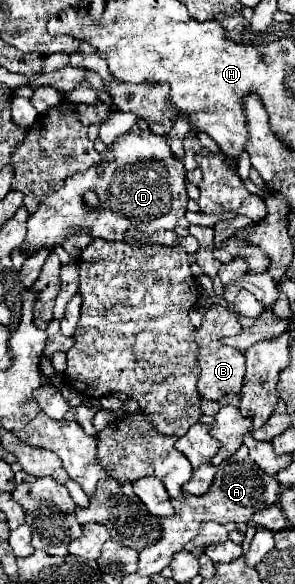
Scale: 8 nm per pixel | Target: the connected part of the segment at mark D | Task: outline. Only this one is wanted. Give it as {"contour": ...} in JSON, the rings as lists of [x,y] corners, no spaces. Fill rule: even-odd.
{"contour":[[[138,120],[130,132],[118,136],[112,144],[116,154],[114,162],[102,162],[104,176],[96,174],[96,168],[78,172],[66,178],[60,190],[44,194],[40,208],[28,218],[28,236],[24,250],[34,254],[42,246],[54,248],[62,244],[72,230],[88,230],[94,238],[108,242],[124,242],[128,228],[136,228],[144,236],[152,236],[158,230],[174,230],[178,220],[186,214],[186,170],[180,160],[170,152],[168,138],[150,132],[144,120]],[[94,188],[100,198],[100,210],[88,210],[82,200],[86,190]]]}

